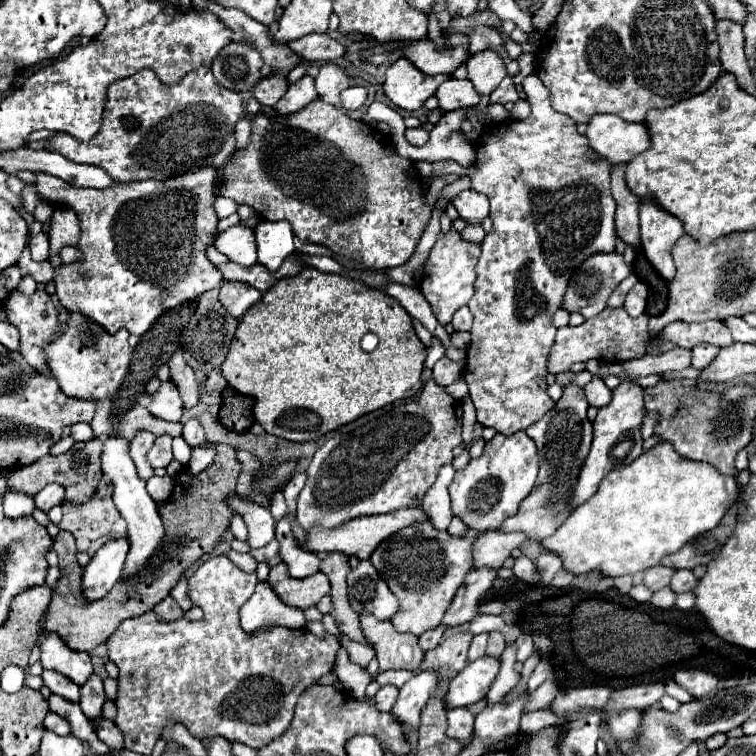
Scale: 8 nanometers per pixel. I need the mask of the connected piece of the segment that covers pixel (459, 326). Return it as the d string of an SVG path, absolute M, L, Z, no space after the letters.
M461 307L461 309L453 315L451 325L453 325L457 331L469 331L471 325L473 325L473 315L471 315L469 307Z

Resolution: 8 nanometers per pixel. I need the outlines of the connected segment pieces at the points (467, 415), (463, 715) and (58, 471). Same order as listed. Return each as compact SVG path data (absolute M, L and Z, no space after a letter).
M465 397L461 401L461 405L463 405L463 441L461 441L461 445L469 445L473 441L473 429L477 425L475 407L473 407L473 403L471 403L469 397Z
M459 707L459 709L447 711L447 719L449 719L447 735L449 735L451 739L461 741L463 745L469 745L471 739L473 739L475 715L473 715L467 707Z
M93 439L91 443L75 443L67 453L63 455L45 455L37 463L31 463L27 467L21 467L19 471L11 471L7 487L11 491L19 491L25 495L35 495L39 493L45 485L49 483L59 483L65 487L65 501L69 503L85 503L93 499L97 485L103 477L101 473L101 451L103 445L99 439Z

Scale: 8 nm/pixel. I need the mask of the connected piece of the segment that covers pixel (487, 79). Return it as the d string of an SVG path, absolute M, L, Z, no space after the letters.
M493 51L475 53L467 61L467 71L469 71L469 79L475 85L475 91L479 95L491 95L499 87L499 83L507 77L503 59L499 55L495 55Z

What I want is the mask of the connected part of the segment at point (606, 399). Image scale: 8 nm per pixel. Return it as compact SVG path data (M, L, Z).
M593 377L589 385L585 385L585 395L589 405L593 407L603 407L611 403L611 389L601 381L601 377Z

